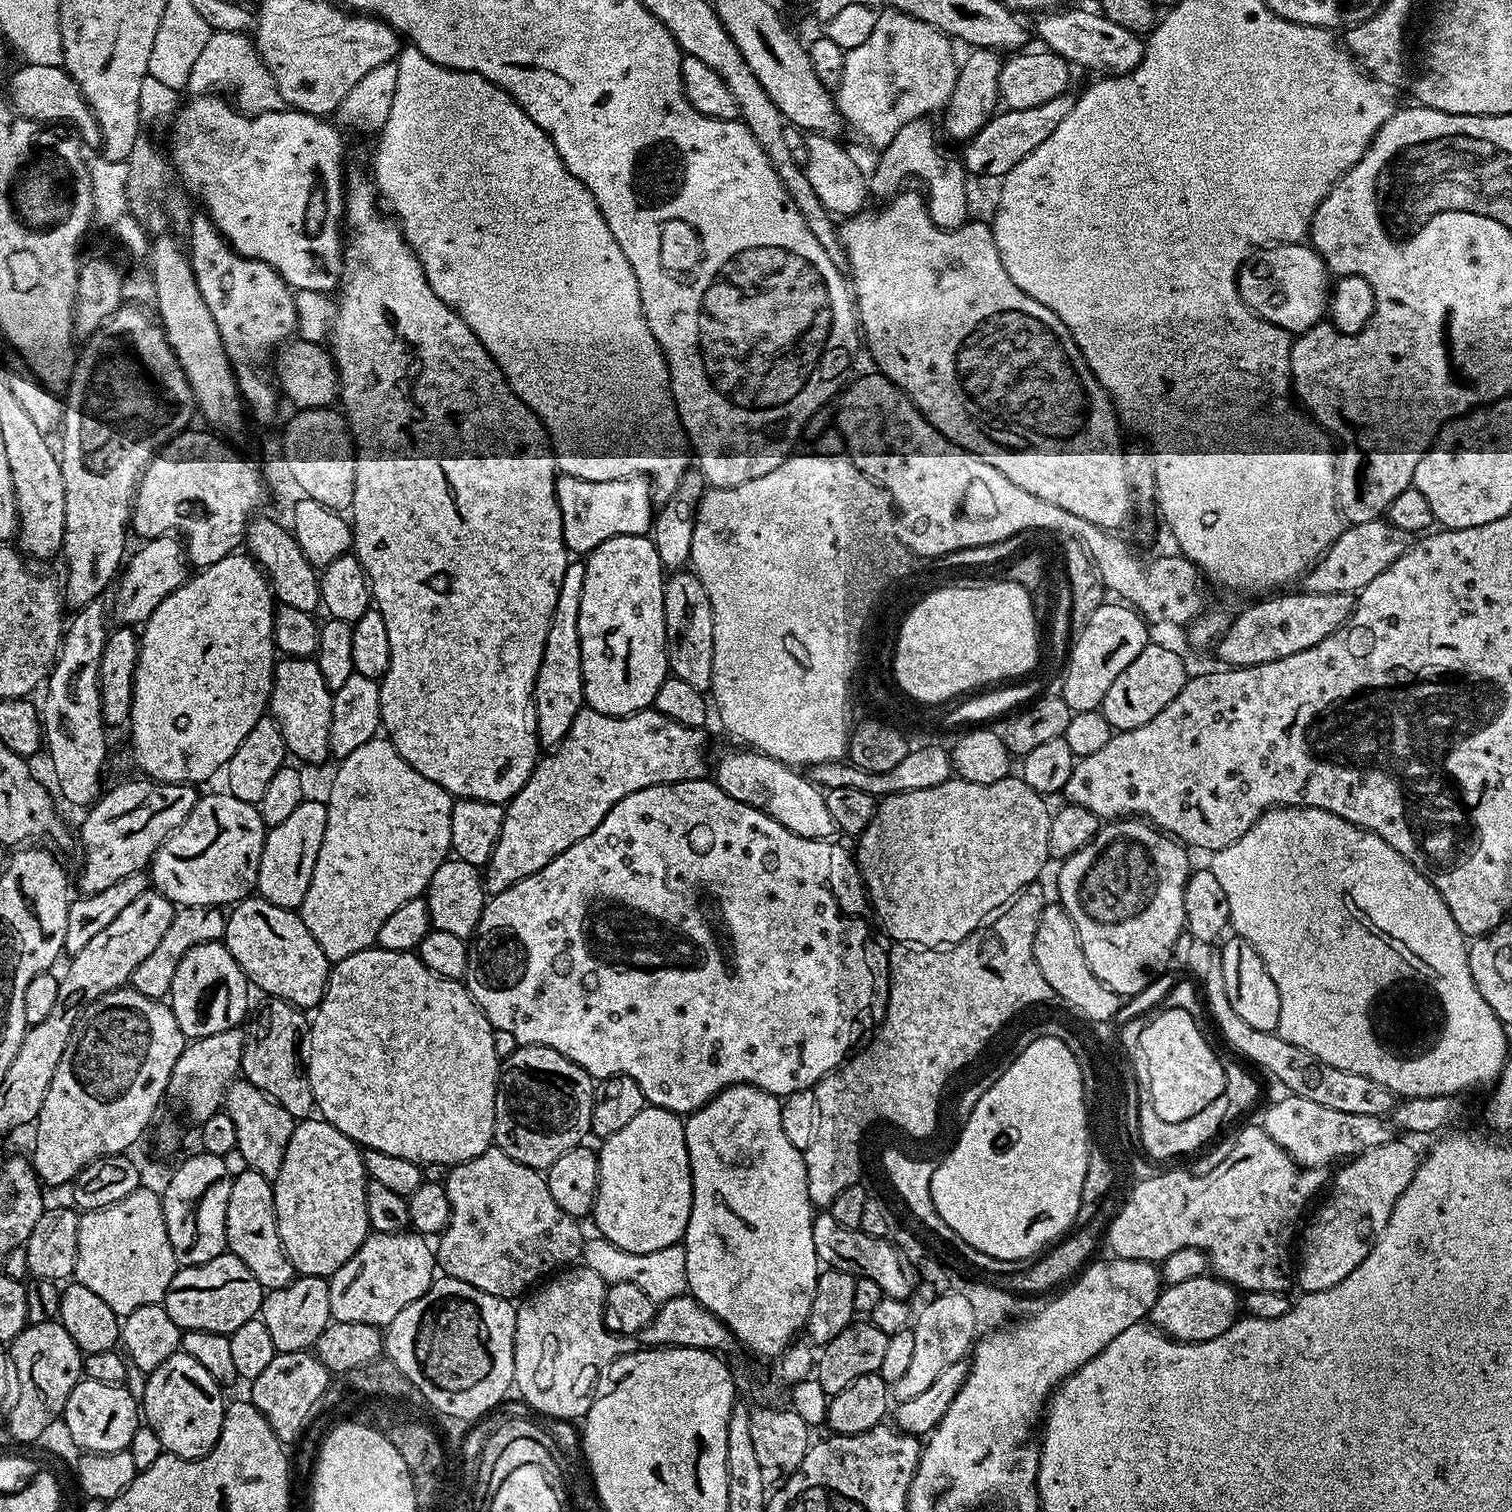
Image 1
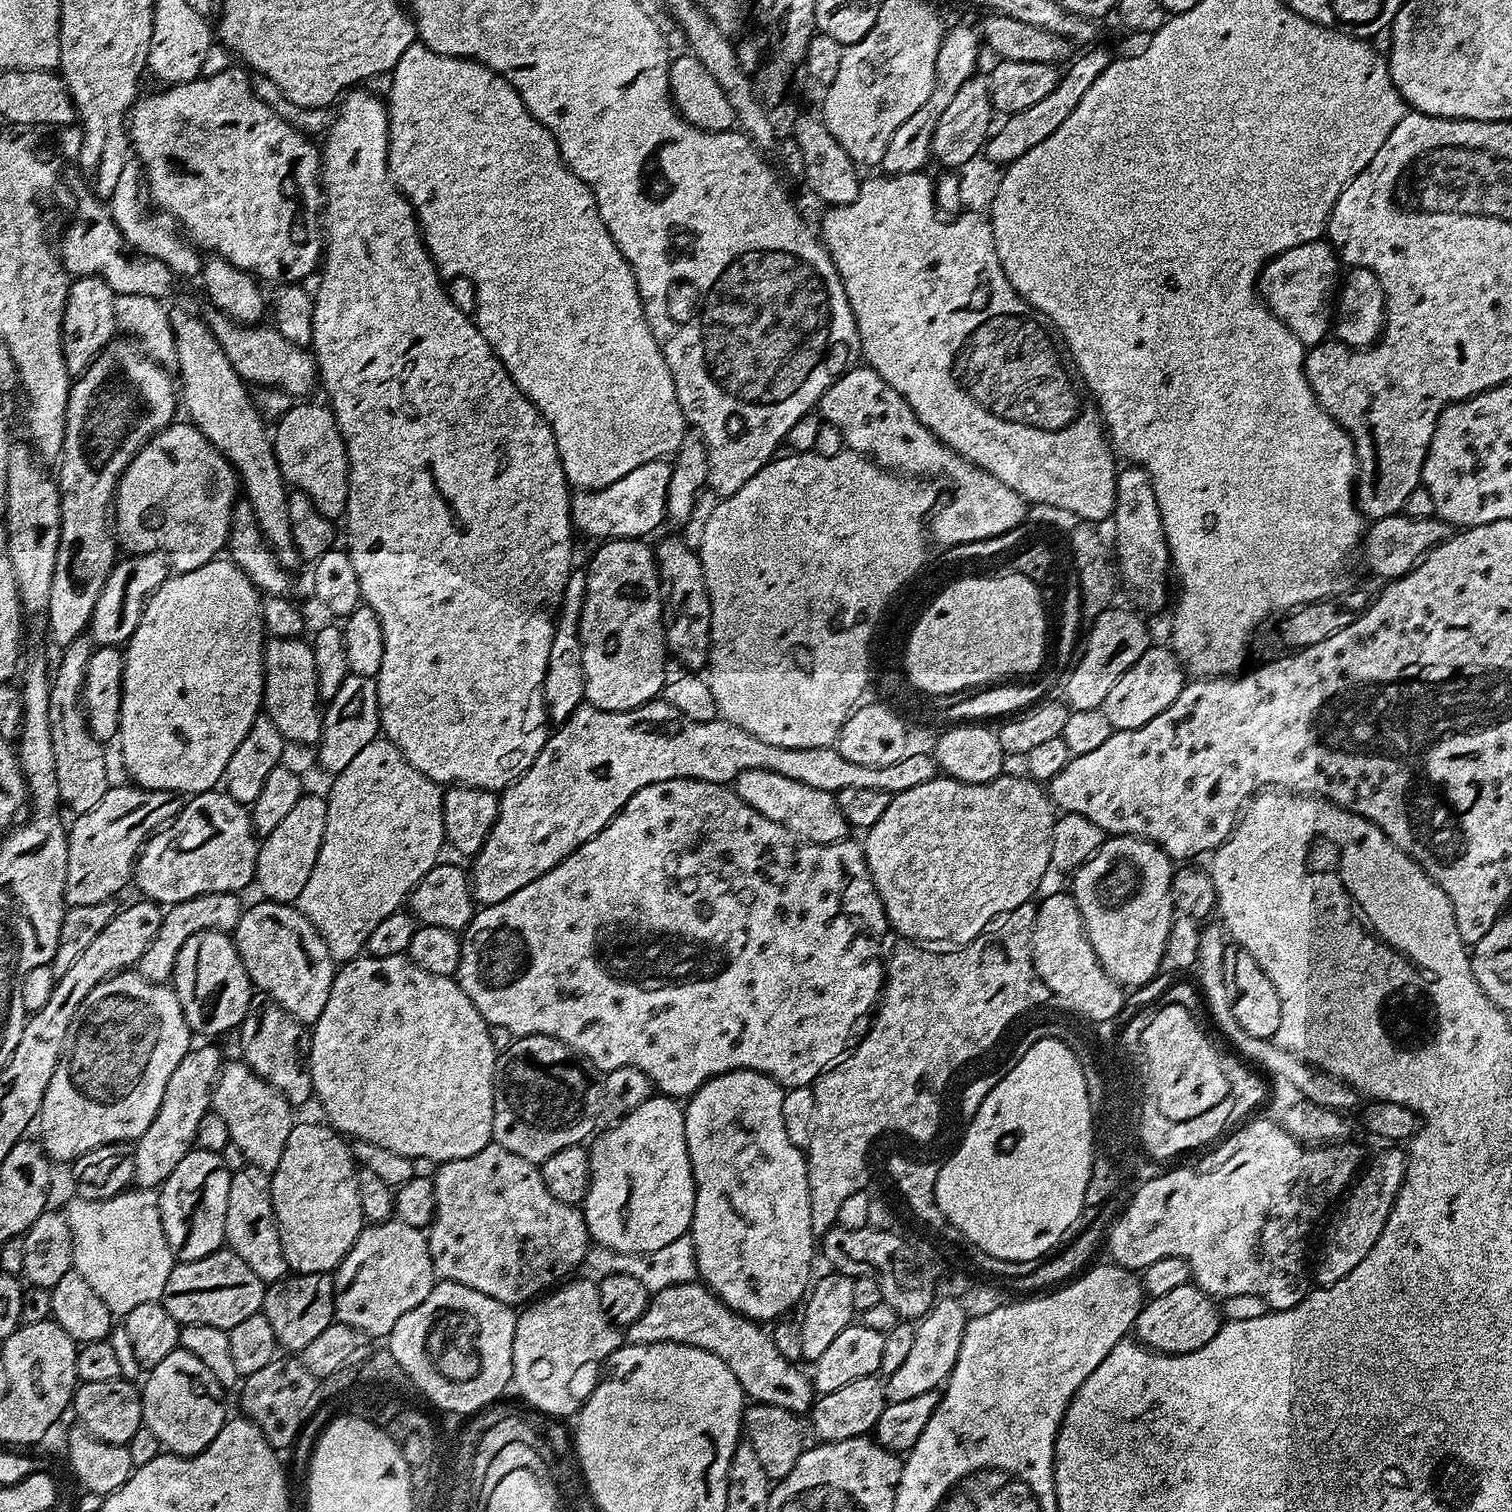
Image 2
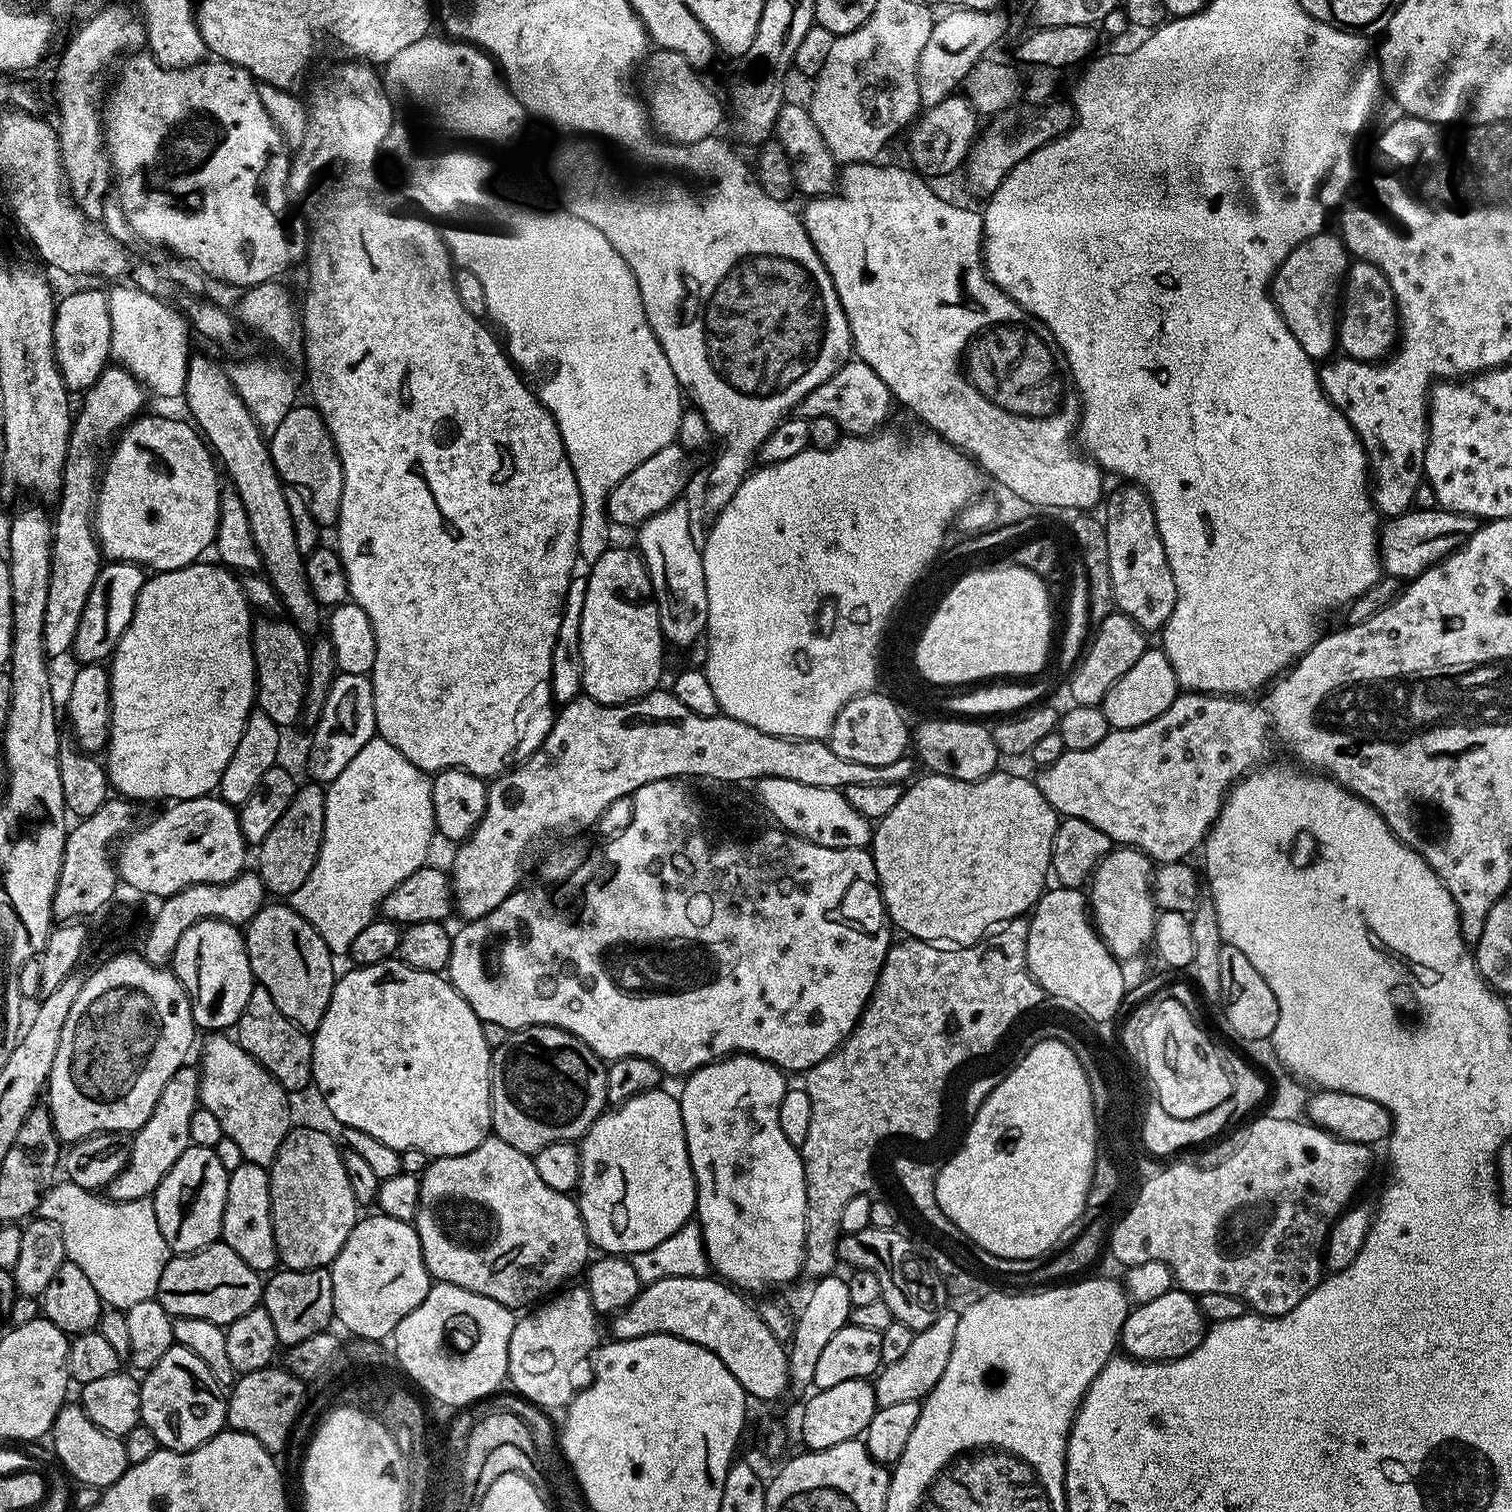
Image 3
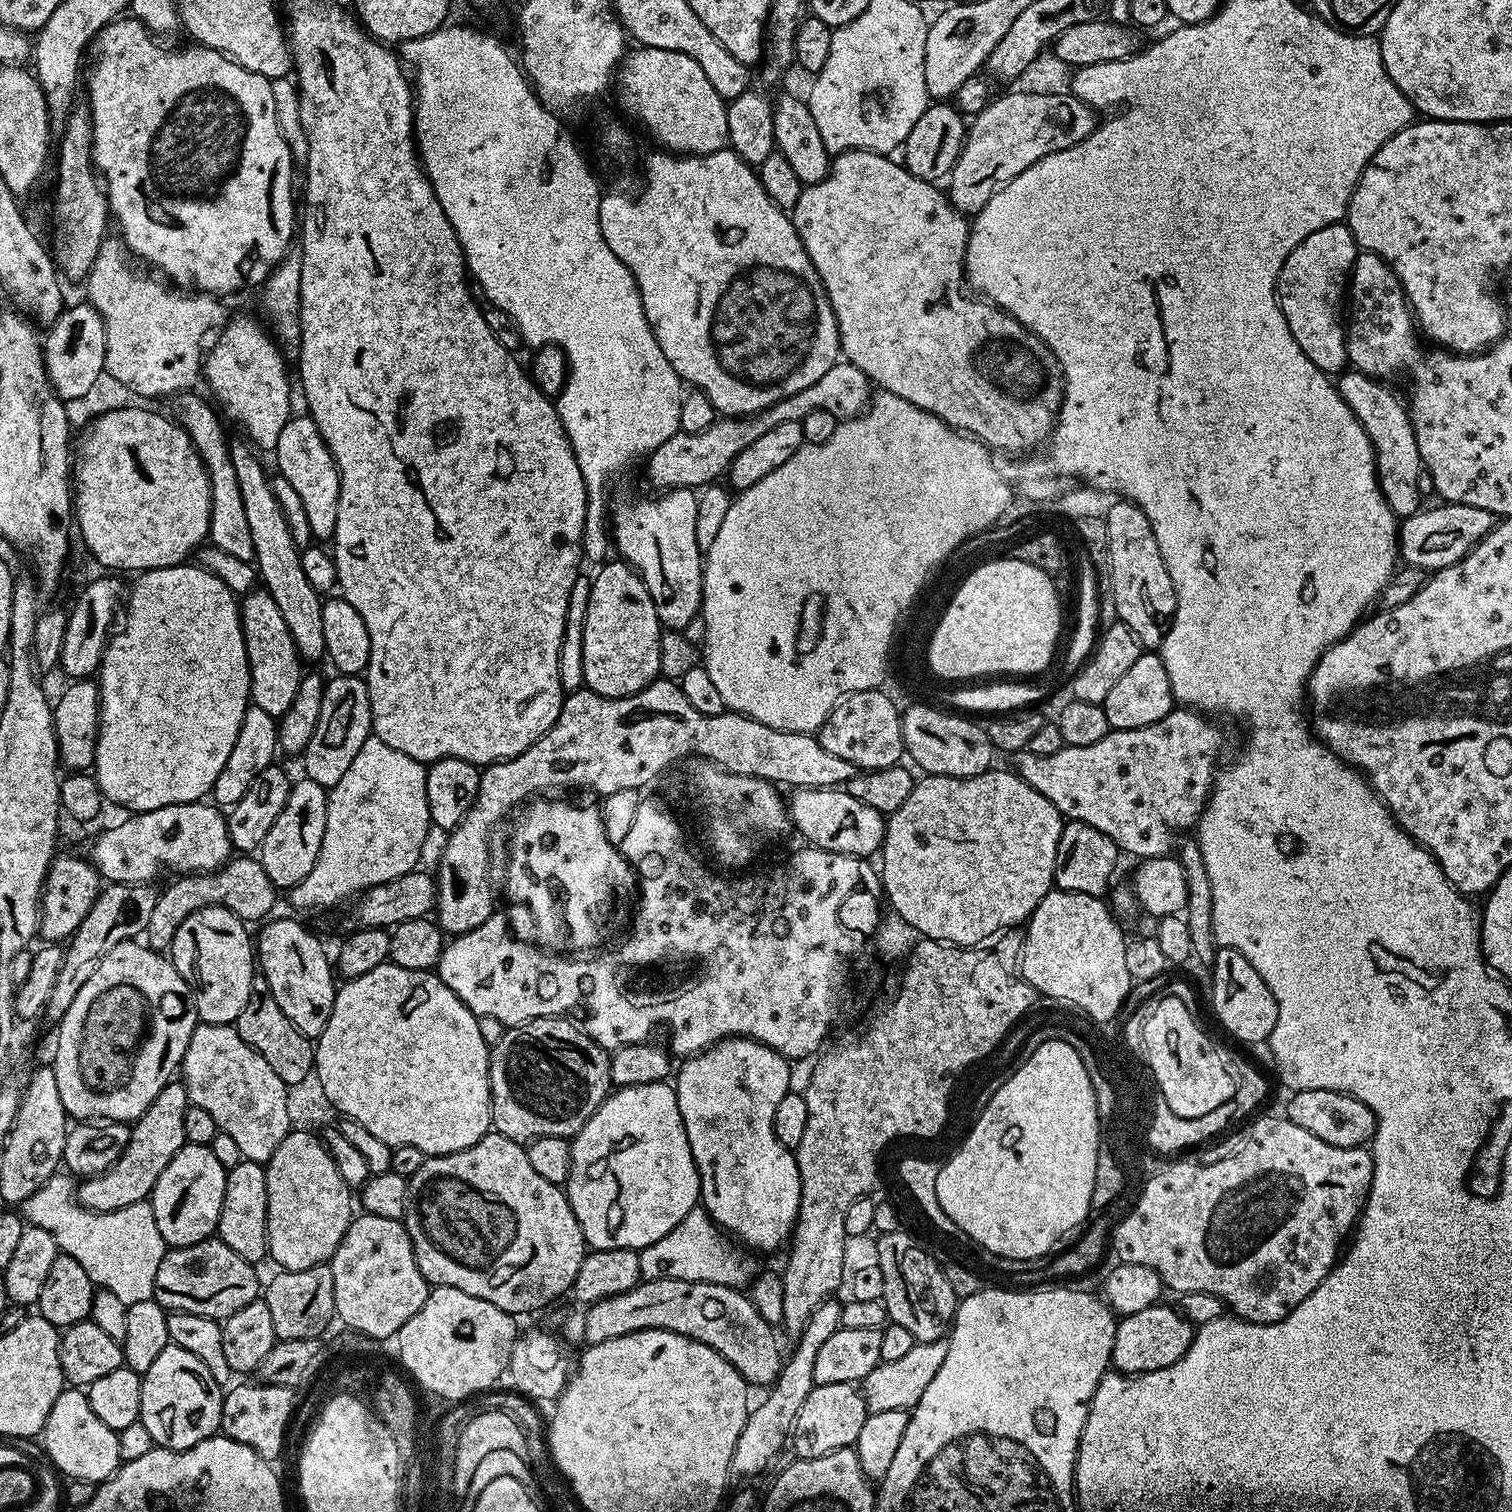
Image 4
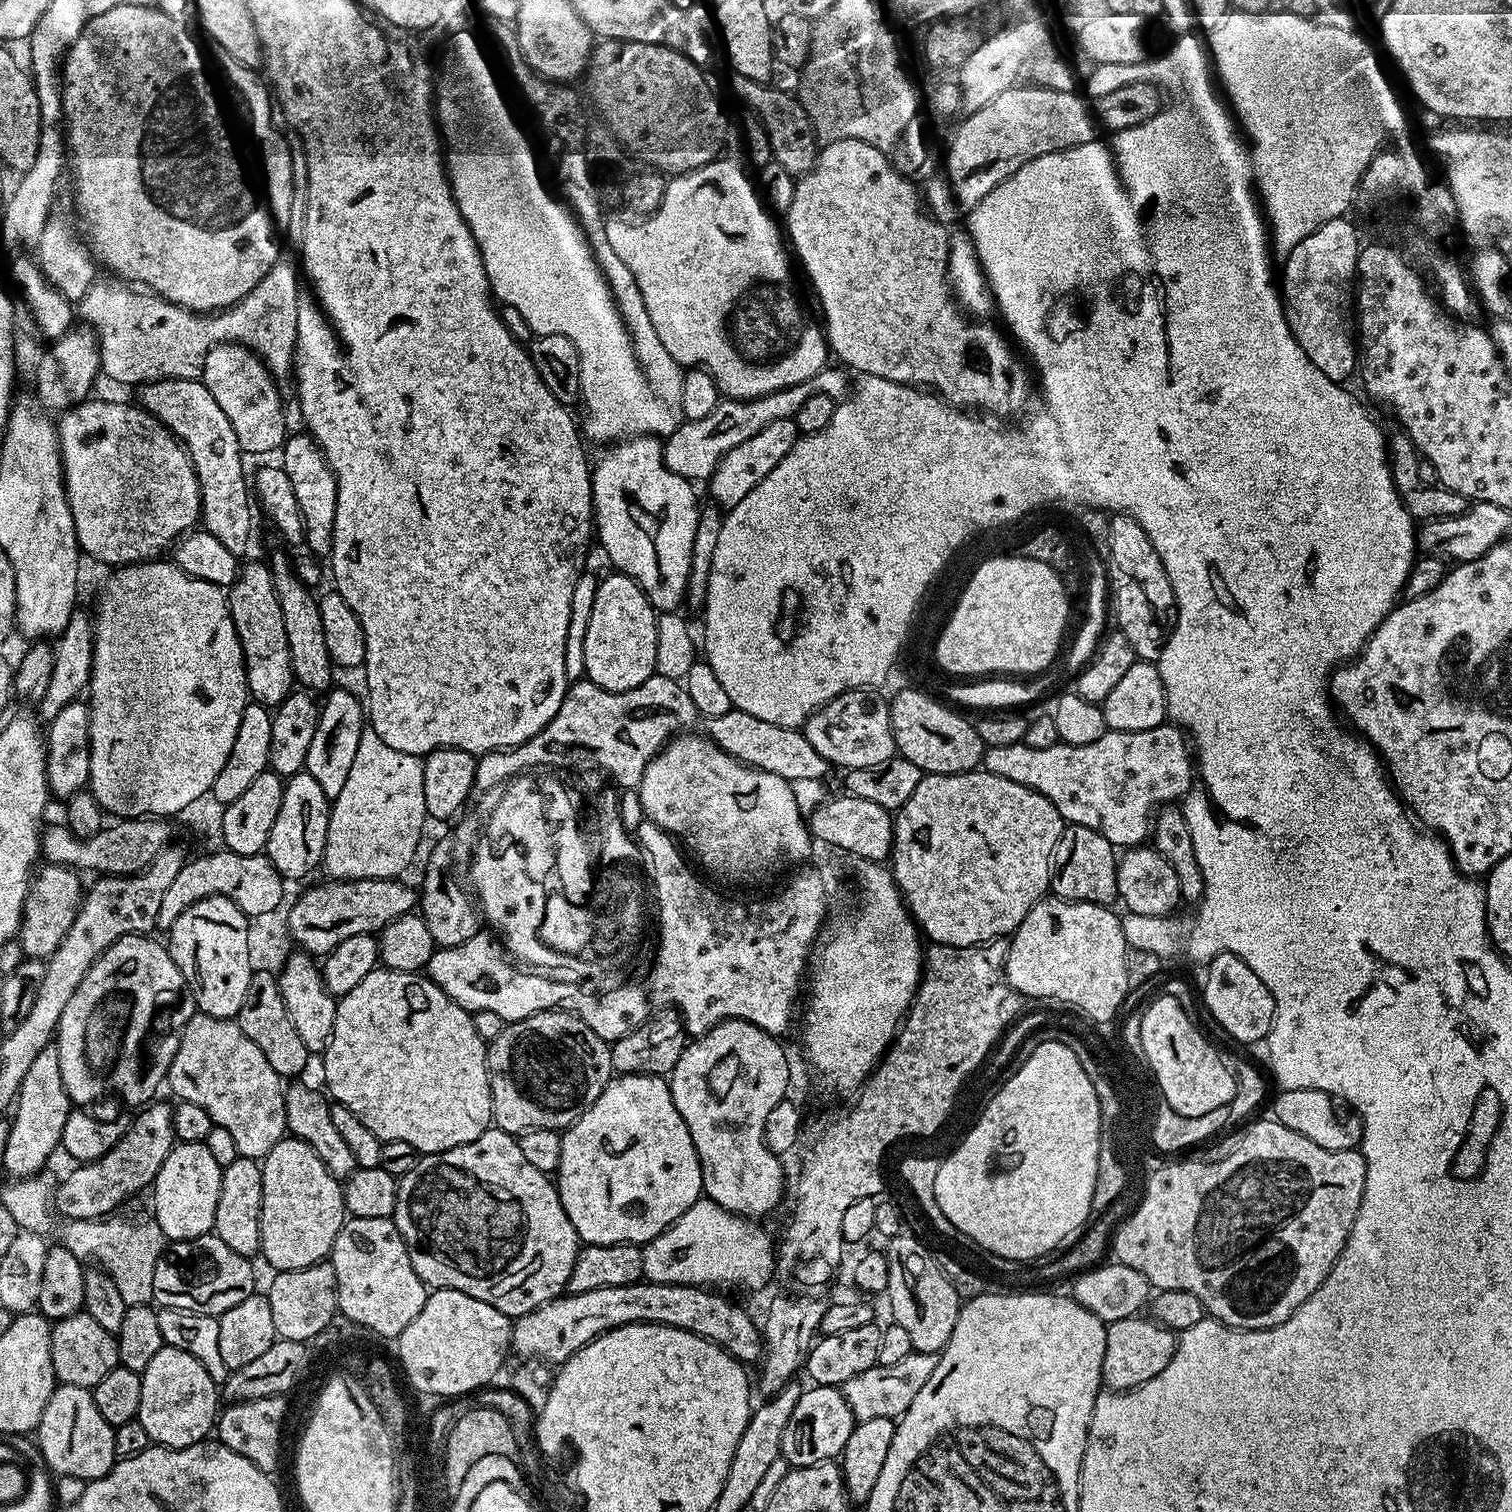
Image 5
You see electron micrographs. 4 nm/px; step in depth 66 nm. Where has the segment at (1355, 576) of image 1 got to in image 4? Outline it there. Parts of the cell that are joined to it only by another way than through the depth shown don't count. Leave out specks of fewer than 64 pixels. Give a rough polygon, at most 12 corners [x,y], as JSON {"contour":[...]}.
{"contour":[[1465,504],[1421,507],[1398,524],[1398,556],[1431,574],[1498,523]]}

